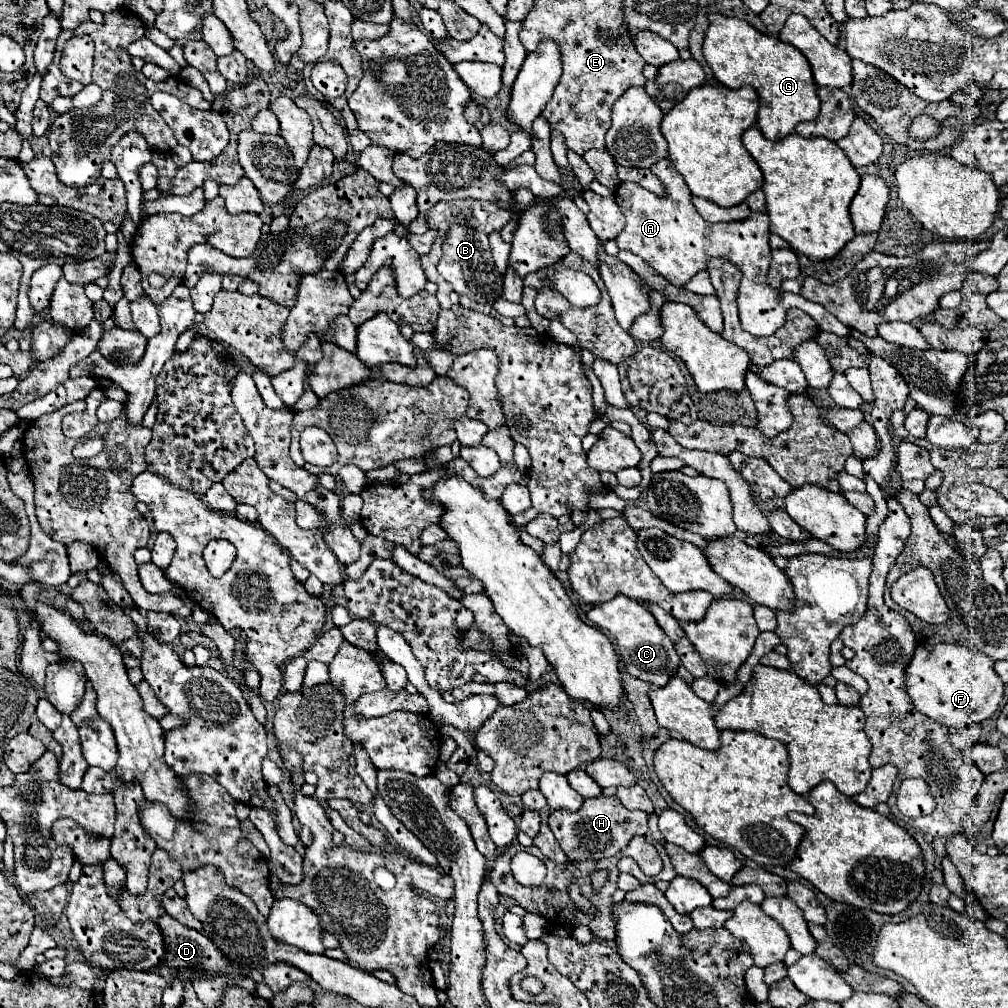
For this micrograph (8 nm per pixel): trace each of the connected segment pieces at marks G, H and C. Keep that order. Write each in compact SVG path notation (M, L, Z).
M710 13L708 19L710 25L702 49L704 59L724 87L738 89L750 85L756 89L760 101L758 129L770 141L778 141L788 133L794 133L794 127L800 121L814 121L820 113L820 99L816 95L812 69L796 47L780 41L778 37L768 37L756 31L742 19L724 17L720 13Z
M604 795L586 799L578 813L552 813L548 817L548 825L570 861L582 861L598 851L602 851L606 857L618 855L634 835L642 835L652 841L646 813L628 811L616 797Z
M616 595L610 601L594 605L586 613L586 617L594 625L610 631L610 635L618 643L618 655L624 659L624 667L632 677L644 679L644 681L652 683L654 687L664 687L668 683L668 679L676 673L676 669L680 665L680 657L676 655L672 641L662 633L662 629L654 621L652 613L646 611L646 607L640 605L638 601L632 601L624 595Z

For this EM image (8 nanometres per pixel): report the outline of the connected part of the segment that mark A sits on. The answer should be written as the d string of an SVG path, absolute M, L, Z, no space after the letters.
M660 159L650 169L666 185L668 197L656 197L654 193L634 183L620 183L620 187L614 193L614 199L618 199L618 205L626 217L626 227L618 235L620 249L632 251L634 255L642 257L656 273L660 273L668 283L676 287L682 287L698 271L706 269L706 261L710 257L730 259L742 271L742 283L738 291L738 315L742 327L756 337L772 335L778 327L782 327L784 315L790 307L800 307L802 311L806 311L824 331L836 335L850 333L850 329L846 329L846 325L840 323L822 305L812 303L802 295L792 295L782 289L772 289L766 283L768 263L770 263L770 245L768 245L770 229L768 229L768 215L764 211L756 211L754 215L742 221L708 223L694 209L690 201L692 193L688 185L682 181L682 175L676 173L670 159Z

